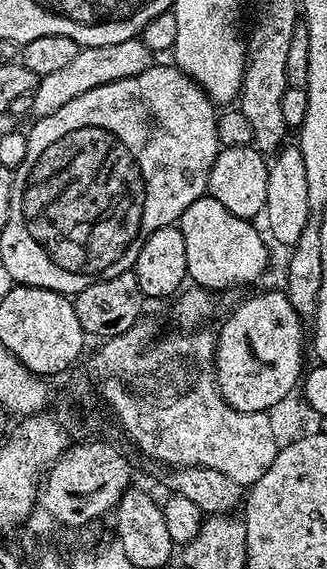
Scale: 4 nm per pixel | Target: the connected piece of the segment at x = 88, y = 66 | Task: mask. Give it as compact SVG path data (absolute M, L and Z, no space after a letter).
M141 37L120 40L120 44L81 47L65 68L39 77L38 87L32 95L34 114L38 118L46 118L49 114L61 115L76 96L84 96L84 92L92 92L92 88L100 88L104 84L112 84L128 76L140 76L140 72L144 72L151 65L152 53L142 42Z

